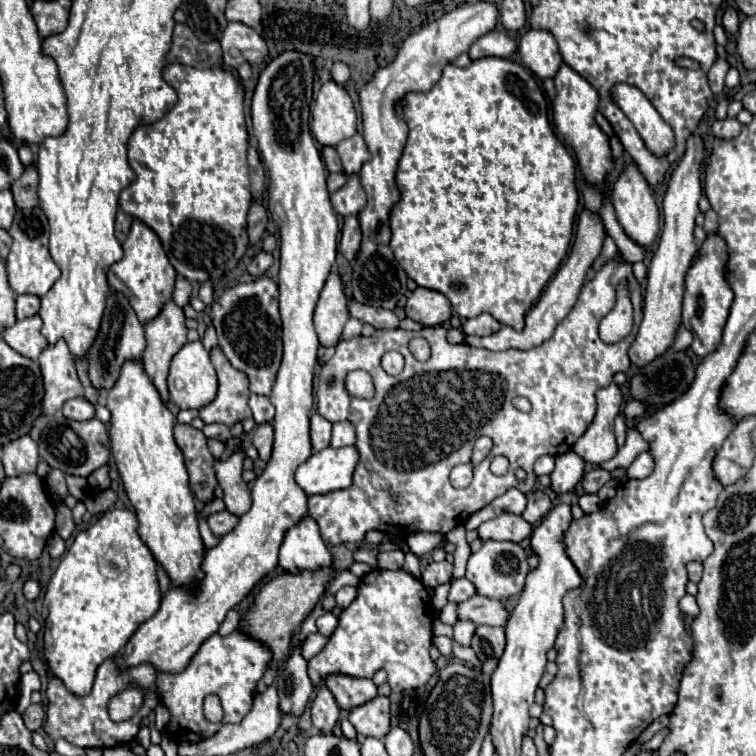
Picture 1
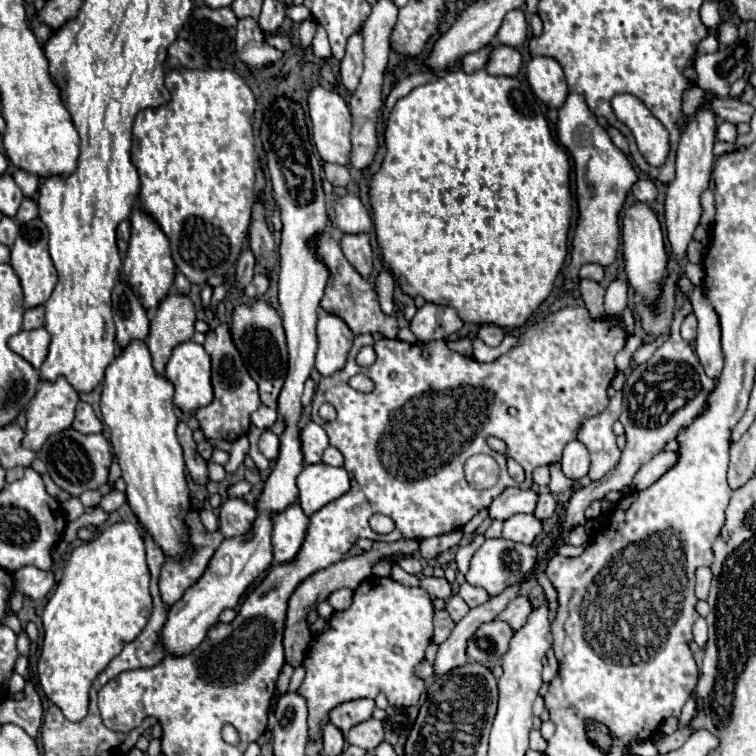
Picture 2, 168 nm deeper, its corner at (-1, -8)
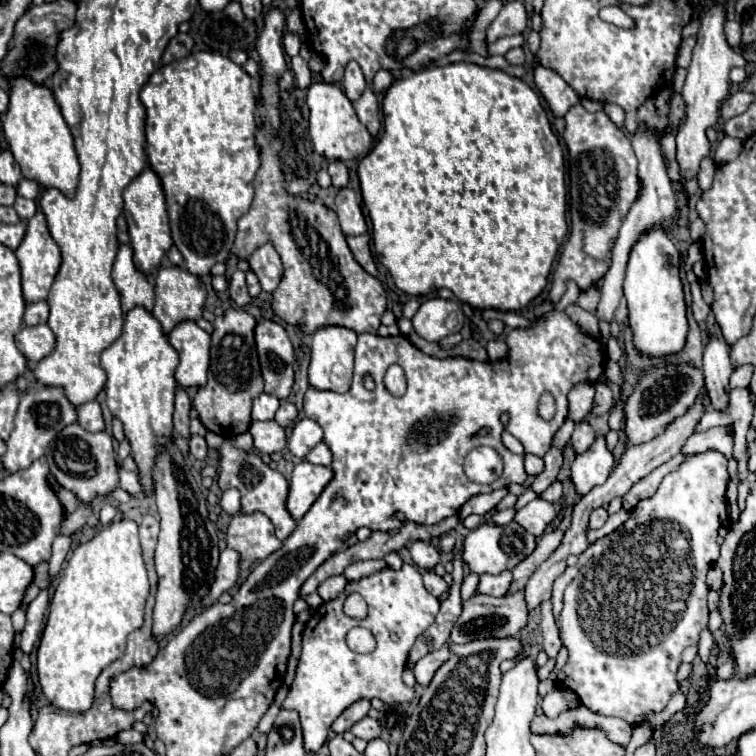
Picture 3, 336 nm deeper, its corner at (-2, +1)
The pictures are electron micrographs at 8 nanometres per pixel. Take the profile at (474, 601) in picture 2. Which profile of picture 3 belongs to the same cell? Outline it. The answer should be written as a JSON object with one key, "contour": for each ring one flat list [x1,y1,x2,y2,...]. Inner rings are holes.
{"contour":[[502,571,500,575,480,575,478,583,478,593,502,597,508,593,508,583,512,583,512,571]]}

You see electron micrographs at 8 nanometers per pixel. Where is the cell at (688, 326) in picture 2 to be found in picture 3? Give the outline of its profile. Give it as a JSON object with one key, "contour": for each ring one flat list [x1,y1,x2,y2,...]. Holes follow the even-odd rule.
{"contour":[[698,280,694,281,694,283,690,285,690,288,692,295,691,309,692,313,694,313,694,319,702,323,702,321,706,321,706,317,710,315,710,305,704,303,701,286]]}

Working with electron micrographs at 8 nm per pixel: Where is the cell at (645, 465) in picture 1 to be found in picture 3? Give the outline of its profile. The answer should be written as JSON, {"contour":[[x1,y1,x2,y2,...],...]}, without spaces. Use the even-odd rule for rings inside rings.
{"contour":[[714,427,702,433,694,433,682,447,682,453,692,455,692,453,704,453,704,451,720,451,726,459,730,459,732,445,734,445,734,439,728,433,728,427]]}

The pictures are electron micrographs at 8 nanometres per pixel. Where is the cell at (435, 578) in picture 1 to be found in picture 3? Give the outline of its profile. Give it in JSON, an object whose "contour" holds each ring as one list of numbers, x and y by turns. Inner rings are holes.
{"contour":[[428,571,428,573,426,573,426,577,424,577,424,585,426,585,426,589,428,589,432,595,436,595,436,597,438,597,442,591,448,589,448,585,444,583,444,579,438,577,434,571]]}

